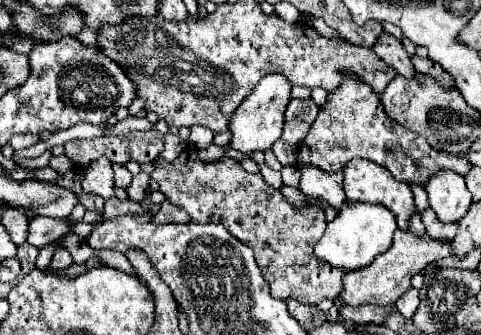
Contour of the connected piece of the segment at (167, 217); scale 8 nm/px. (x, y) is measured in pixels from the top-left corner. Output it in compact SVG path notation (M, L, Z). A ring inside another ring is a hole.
M167 199L161 203L161 209L153 215L151 219L155 225L163 225L163 223L189 223L189 215L179 209L179 207L173 207L173 203L169 203Z

